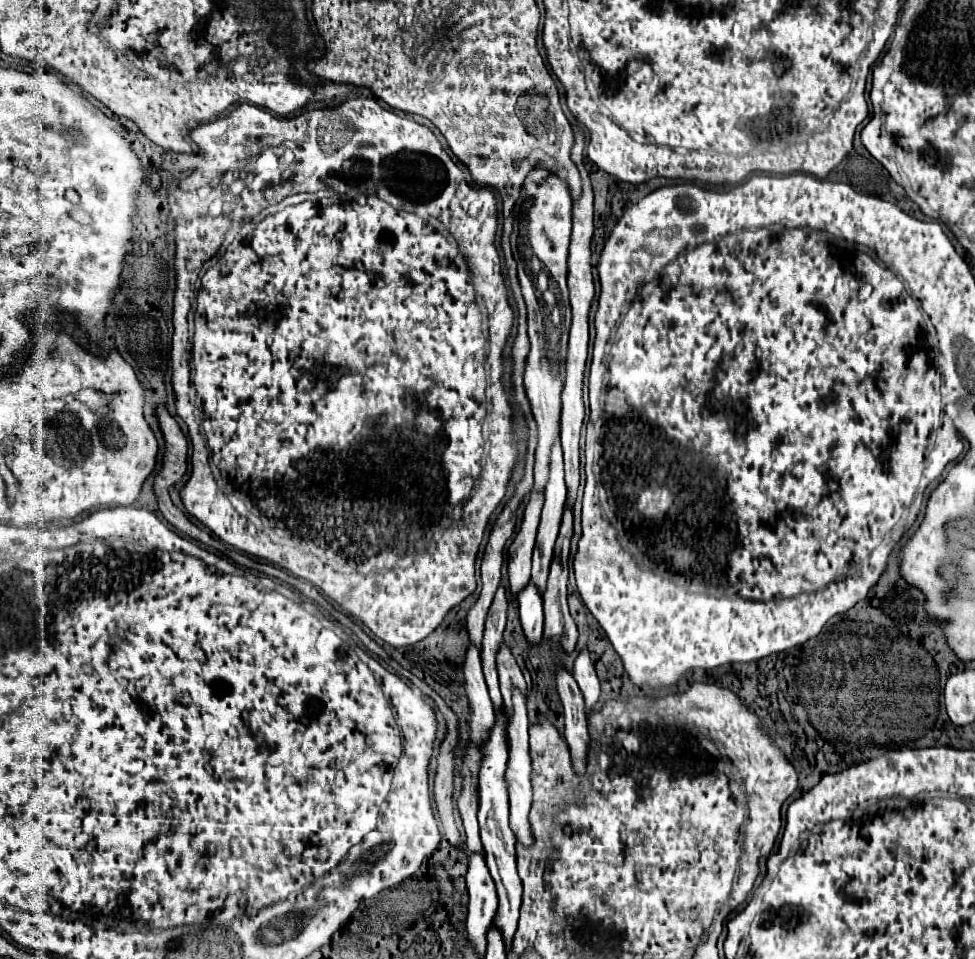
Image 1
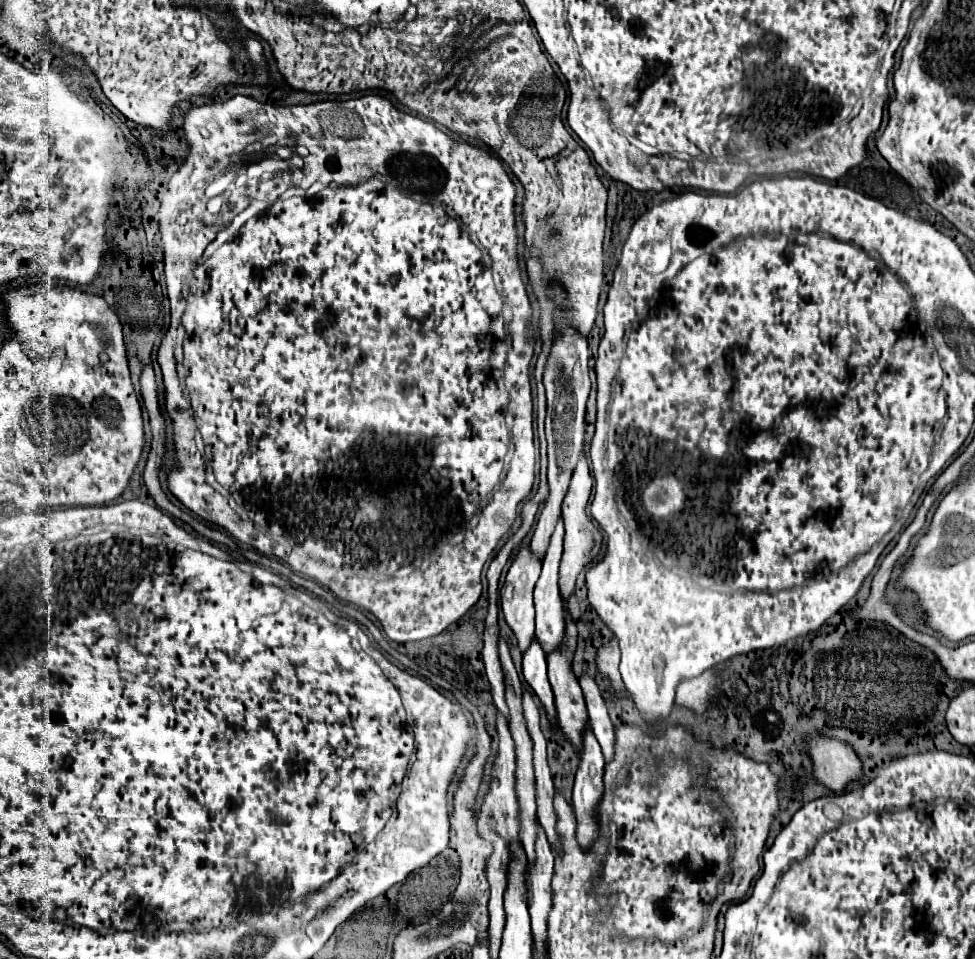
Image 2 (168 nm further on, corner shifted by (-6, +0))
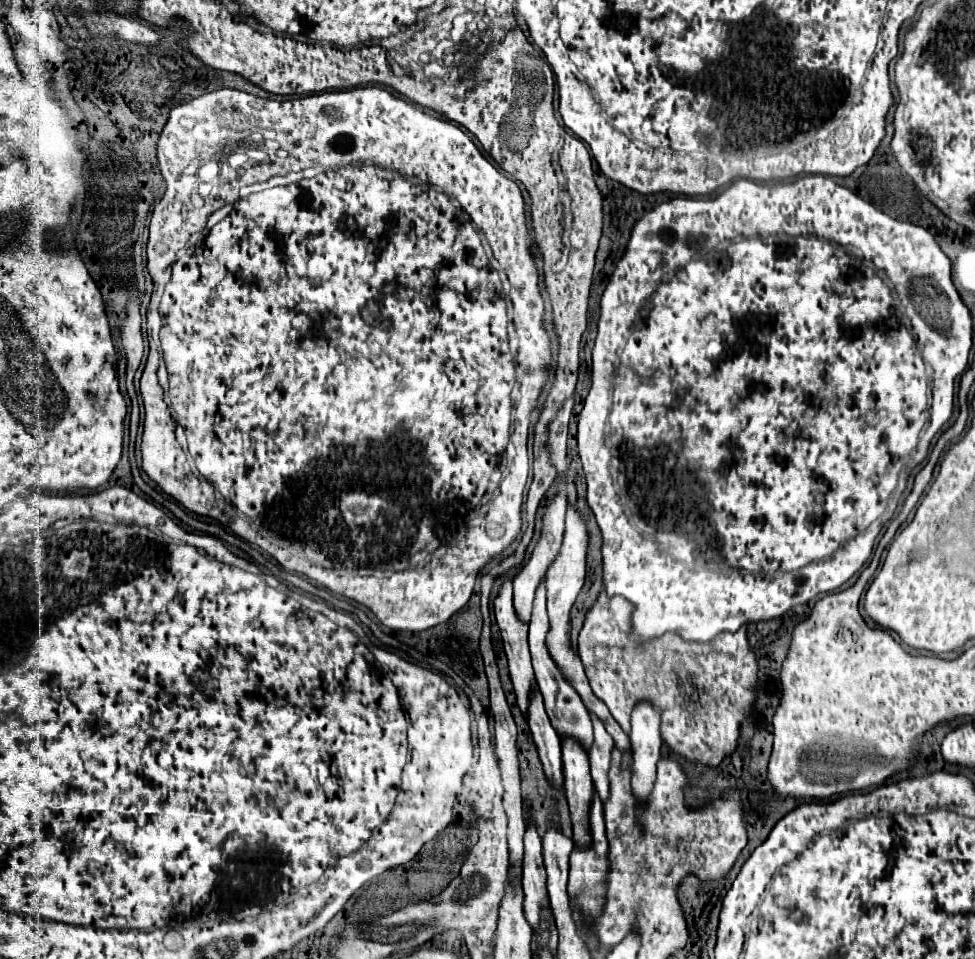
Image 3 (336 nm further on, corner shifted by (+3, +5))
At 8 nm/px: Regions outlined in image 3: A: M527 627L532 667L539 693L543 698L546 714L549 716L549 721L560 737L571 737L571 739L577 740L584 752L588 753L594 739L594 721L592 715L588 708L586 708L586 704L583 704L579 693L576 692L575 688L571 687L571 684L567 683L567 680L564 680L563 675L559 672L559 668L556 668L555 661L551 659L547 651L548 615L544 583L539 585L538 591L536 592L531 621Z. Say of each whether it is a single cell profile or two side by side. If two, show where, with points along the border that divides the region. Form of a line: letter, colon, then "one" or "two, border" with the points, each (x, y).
A: one

